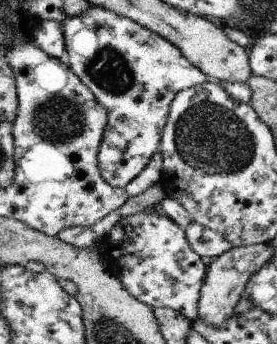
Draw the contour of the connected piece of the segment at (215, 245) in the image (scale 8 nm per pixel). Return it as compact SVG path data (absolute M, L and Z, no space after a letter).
M194 221L187 225L185 233L191 250L194 250L195 254L200 257L213 259L233 248L233 245L229 241L225 241L225 237L221 233L205 228Z

